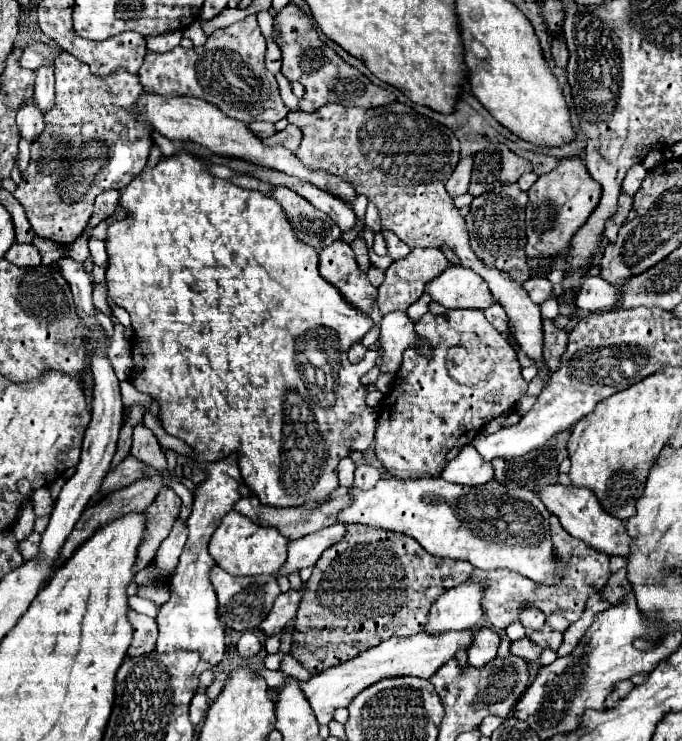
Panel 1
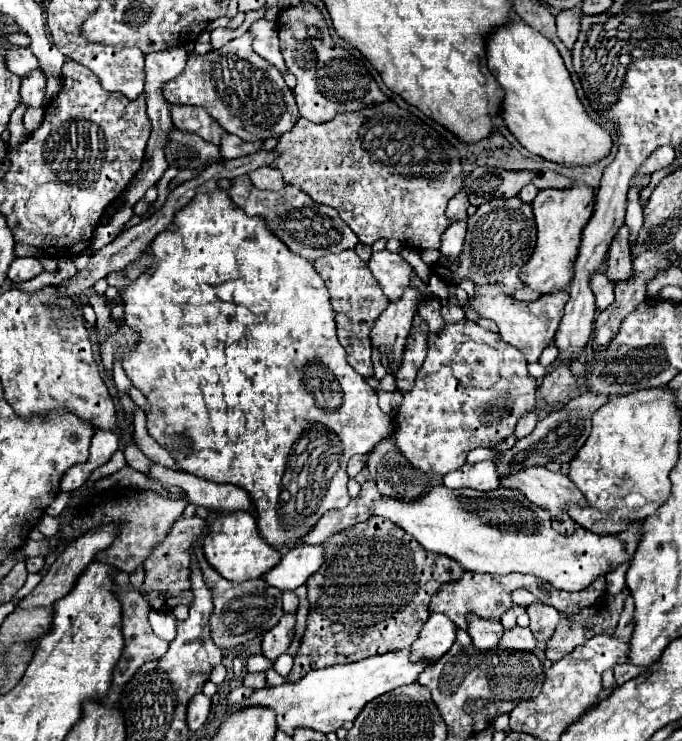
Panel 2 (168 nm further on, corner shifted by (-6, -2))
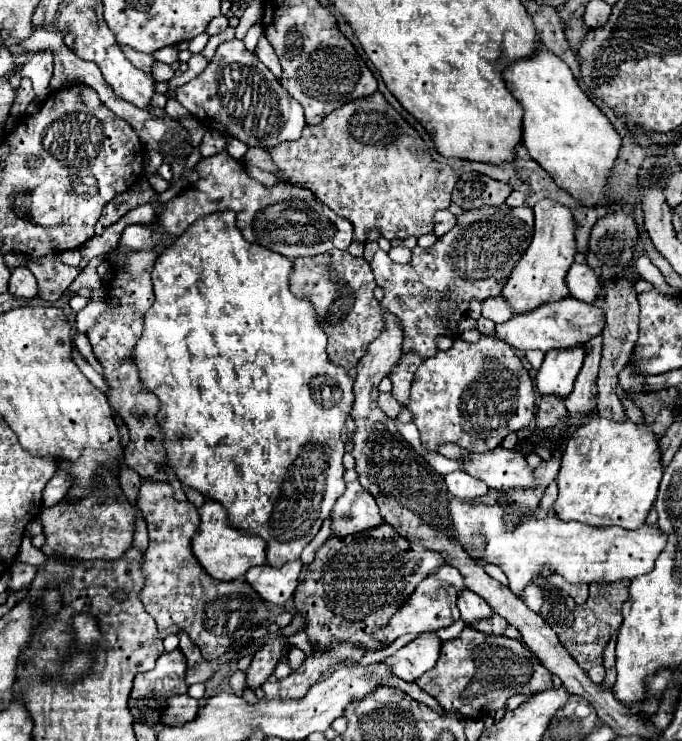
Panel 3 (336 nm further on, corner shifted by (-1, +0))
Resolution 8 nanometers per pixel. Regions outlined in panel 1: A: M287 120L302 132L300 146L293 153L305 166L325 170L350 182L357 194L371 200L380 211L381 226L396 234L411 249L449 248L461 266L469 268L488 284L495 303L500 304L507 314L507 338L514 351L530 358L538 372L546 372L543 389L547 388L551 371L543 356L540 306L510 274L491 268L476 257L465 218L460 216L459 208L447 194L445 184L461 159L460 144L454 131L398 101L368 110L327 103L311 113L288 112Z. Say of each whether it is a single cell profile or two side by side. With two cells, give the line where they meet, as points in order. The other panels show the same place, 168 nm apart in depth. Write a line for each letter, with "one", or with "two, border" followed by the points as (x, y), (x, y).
A: one

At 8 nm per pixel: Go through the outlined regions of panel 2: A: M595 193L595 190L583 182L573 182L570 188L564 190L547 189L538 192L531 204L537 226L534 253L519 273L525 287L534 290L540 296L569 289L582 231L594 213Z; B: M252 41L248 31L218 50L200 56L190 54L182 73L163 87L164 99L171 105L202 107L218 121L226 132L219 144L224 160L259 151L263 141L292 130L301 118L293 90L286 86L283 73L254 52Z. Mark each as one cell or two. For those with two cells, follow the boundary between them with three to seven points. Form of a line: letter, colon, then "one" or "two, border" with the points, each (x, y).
A: one
B: two, border (226, 132), (233, 133), (247, 141), (262, 141)

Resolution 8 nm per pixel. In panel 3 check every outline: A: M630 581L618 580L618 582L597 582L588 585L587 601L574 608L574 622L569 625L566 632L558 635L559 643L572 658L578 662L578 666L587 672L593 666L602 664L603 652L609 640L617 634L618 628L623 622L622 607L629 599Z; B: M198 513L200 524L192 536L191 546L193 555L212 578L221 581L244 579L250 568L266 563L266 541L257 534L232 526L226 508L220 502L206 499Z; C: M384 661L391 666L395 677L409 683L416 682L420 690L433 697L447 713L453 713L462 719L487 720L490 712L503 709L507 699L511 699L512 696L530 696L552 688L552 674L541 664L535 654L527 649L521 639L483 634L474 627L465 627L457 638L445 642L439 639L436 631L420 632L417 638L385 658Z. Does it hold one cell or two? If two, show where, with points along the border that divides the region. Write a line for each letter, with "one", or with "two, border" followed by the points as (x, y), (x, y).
A: one
B: one
C: two, border (442, 642), (434, 665), (413, 680)

